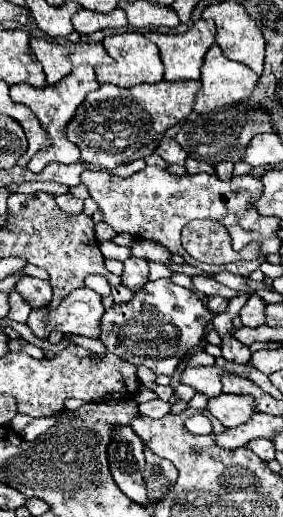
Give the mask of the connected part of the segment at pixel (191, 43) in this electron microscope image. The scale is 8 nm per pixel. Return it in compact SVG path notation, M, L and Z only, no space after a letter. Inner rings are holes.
M196 20L184 34L166 36L148 32L144 34L150 42L160 48L164 64L164 80L198 80L200 68L208 48L214 44L216 26L212 20Z

